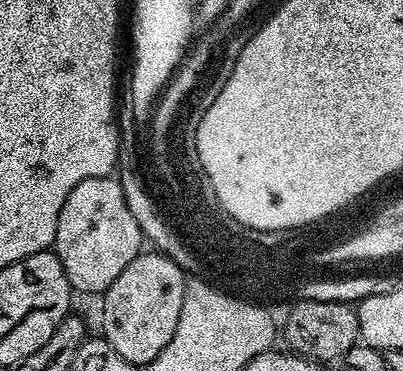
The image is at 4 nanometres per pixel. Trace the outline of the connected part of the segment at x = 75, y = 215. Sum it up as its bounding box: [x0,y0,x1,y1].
[53,177,124,293]

